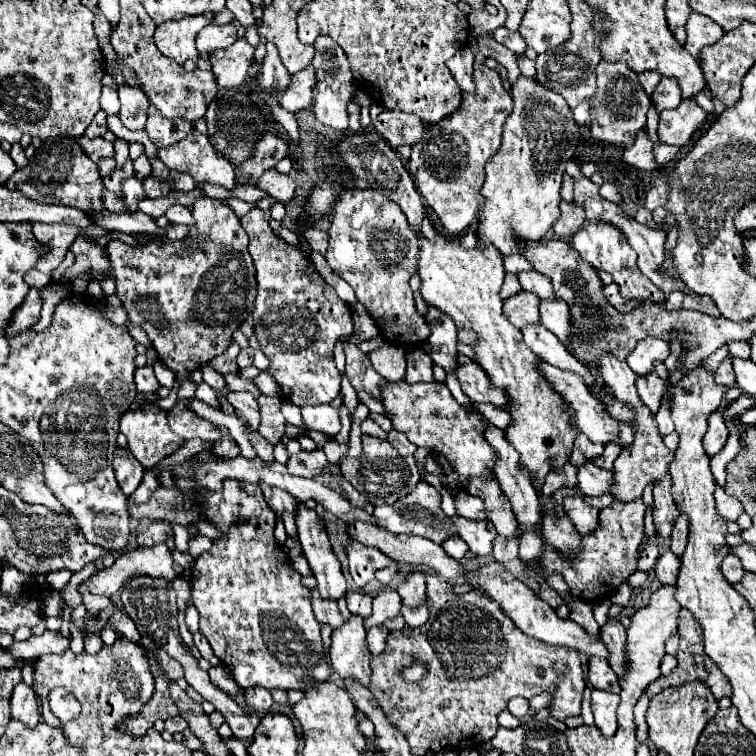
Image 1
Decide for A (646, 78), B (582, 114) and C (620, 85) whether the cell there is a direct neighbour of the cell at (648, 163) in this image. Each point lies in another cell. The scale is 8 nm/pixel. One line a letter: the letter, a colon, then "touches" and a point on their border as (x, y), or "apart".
A: apart
B: apart
C: touches (633, 139)

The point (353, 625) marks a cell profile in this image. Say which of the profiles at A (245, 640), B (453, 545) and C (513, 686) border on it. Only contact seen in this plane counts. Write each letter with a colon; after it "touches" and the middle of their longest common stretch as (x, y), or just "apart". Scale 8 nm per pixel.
A: touches (329, 664)
B: apart
C: touches (370, 670)

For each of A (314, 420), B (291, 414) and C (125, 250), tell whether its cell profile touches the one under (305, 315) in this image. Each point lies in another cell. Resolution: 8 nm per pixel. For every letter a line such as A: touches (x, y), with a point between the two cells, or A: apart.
A: touches (314, 404)
B: touches (291, 402)
C: touches (253, 263)

